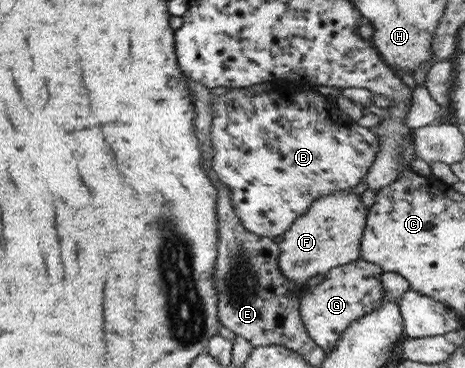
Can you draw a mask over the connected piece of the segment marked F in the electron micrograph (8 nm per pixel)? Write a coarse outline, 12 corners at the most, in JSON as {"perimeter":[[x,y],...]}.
{"perimeter":[[360,195],[316,199],[282,233],[280,273],[310,277],[358,260]]}

